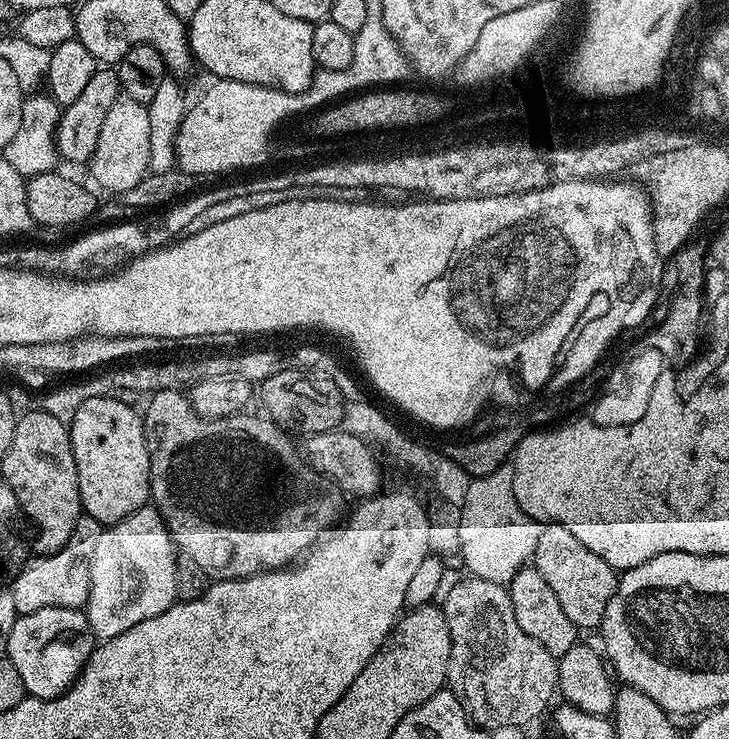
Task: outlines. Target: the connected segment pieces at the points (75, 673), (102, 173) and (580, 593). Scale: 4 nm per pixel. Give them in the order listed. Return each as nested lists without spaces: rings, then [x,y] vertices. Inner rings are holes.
[[[43,608],[25,616],[17,615],[14,630],[10,630],[6,659],[14,662],[27,695],[52,700],[67,692],[80,677],[93,647],[94,637],[81,609]]]
[[[121,94],[110,106],[106,119],[102,121],[102,134],[98,134],[98,146],[94,150],[90,161],[92,176],[108,192],[121,194],[150,172],[150,114],[148,105],[134,102],[128,96]]]
[[[545,523],[538,534],[538,546],[534,546],[531,563],[546,578],[550,590],[554,590],[566,618],[574,622],[577,630],[595,629],[606,614],[606,606],[616,589],[617,569],[611,568],[594,550],[586,550],[570,530],[561,524]]]

